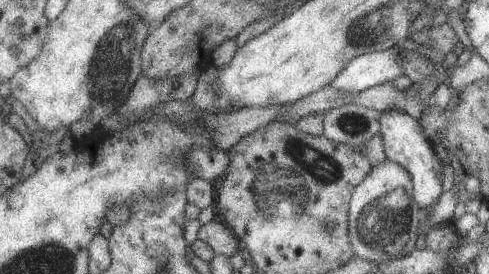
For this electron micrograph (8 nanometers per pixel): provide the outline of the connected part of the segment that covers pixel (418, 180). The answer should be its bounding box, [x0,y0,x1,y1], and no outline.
[378,109,443,209]

